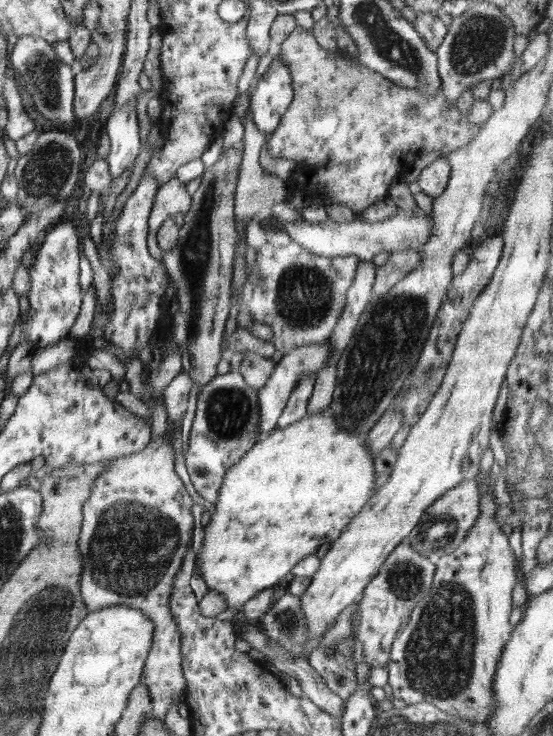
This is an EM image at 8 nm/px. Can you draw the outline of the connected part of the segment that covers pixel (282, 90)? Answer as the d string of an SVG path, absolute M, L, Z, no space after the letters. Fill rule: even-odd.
M277 54L273 59L270 68L254 81L256 86L249 105L252 120L264 135L278 128L293 99L291 76L281 62L282 56Z

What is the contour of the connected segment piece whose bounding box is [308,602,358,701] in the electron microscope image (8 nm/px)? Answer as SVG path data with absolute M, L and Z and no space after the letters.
M352 602L348 608L340 612L340 616L336 618L334 626L322 636L322 642L312 650L308 658L310 666L318 671L322 680L326 683L326 687L345 701L358 686L356 664L354 664L354 658L352 658L352 647L354 647L354 644L352 644L351 640L351 622L354 619L354 615L356 615L356 607L358 607L358 602Z

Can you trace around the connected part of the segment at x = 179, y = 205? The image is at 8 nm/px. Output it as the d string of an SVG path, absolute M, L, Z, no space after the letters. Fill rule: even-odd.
M176 174L170 176L168 182L164 182L158 187L155 194L154 204L148 221L148 236L146 245L158 262L163 263L162 250L157 242L157 232L164 220L170 216L175 216L179 212L182 215L188 214L192 208L192 195L186 191L186 187L176 178Z

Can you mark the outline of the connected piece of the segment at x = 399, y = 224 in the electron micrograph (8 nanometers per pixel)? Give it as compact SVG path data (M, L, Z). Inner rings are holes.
M421 211L415 216L408 216L406 212L397 212L386 220L373 222L354 220L348 223L327 220L325 223L311 223L305 220L297 222L284 222L284 232L288 233L291 240L300 244L305 250L325 258L340 258L346 255L358 255L363 260L370 260L378 253L418 250L426 244L430 231L432 231L432 212L427 215Z

